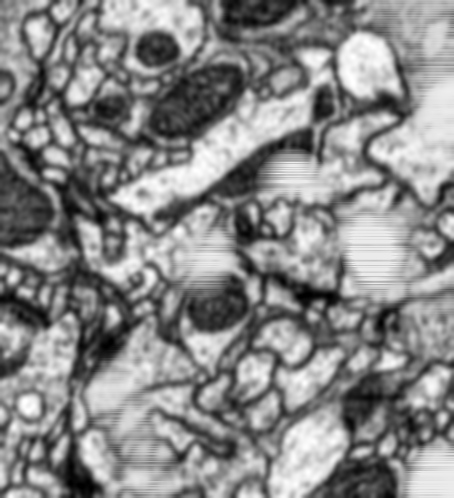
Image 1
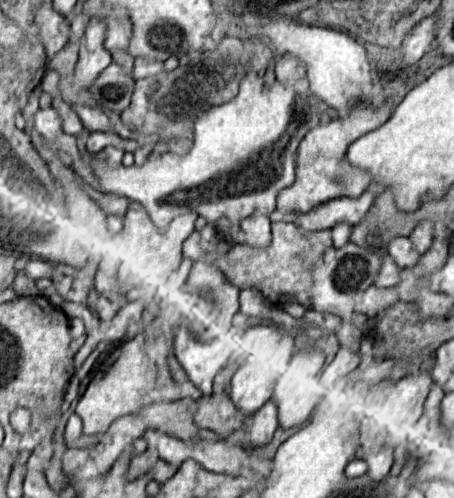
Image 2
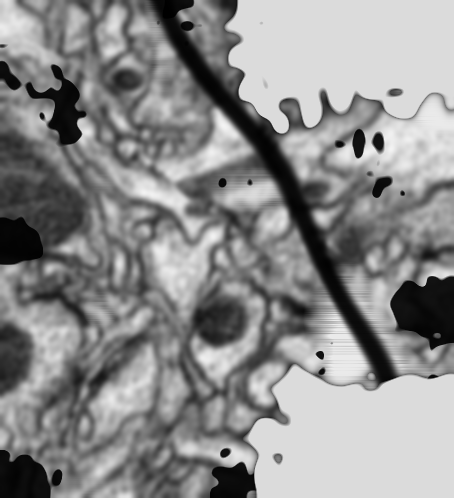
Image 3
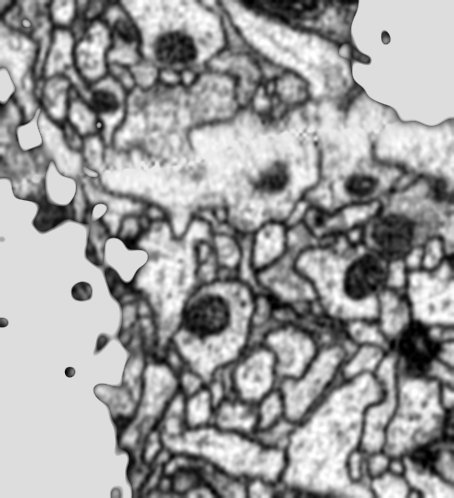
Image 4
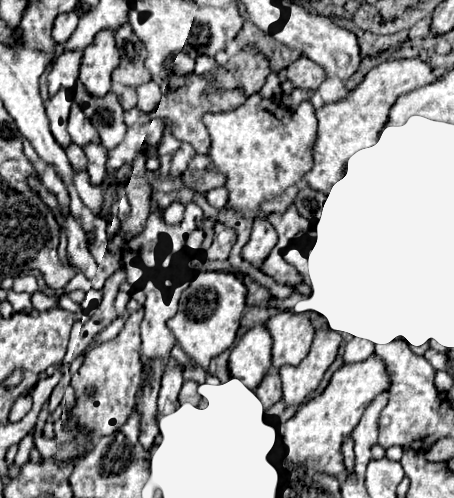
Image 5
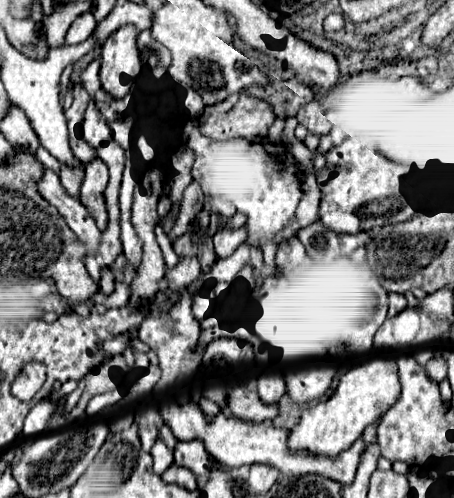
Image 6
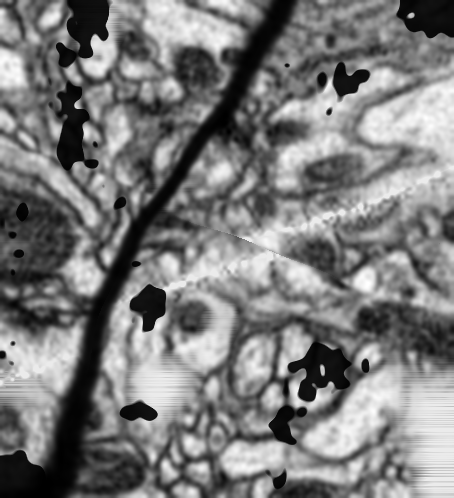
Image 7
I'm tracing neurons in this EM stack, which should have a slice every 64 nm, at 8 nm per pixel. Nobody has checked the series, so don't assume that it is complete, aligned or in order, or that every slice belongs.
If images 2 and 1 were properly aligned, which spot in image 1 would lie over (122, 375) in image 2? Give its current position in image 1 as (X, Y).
(128, 359)

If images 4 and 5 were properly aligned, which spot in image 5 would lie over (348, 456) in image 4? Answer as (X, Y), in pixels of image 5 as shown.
(344, 441)

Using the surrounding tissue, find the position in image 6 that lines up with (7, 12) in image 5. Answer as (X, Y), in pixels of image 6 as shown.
(24, 11)

